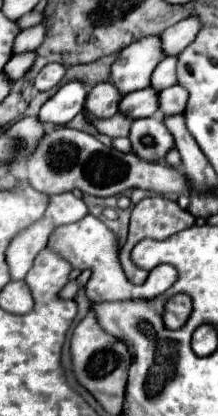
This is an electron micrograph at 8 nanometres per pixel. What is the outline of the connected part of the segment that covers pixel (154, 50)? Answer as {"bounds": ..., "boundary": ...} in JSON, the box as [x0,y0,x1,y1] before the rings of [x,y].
{"bounds":[110,36,162,94],"boundary":[[[160,36],[140,38],[118,54],[118,60],[112,64],[110,80],[122,94],[142,90],[150,86],[150,76],[162,58]]]}

